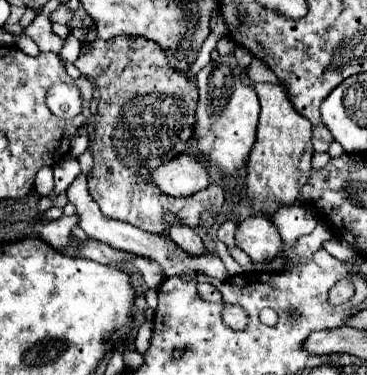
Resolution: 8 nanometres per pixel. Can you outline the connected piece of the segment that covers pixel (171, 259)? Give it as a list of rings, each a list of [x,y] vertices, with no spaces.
[[[77,175],[75,181],[67,187],[67,197],[69,201],[75,205],[77,209],[77,217],[79,217],[79,227],[91,237],[91,239],[97,239],[97,241],[103,241],[107,243],[109,247],[113,249],[119,249],[119,251],[127,251],[127,253],[133,253],[133,255],[139,255],[139,257],[147,257],[155,263],[159,263],[165,271],[167,277],[189,277],[189,275],[197,275],[197,273],[203,273],[205,277],[211,277],[211,279],[227,279],[227,269],[223,267],[223,261],[217,257],[217,255],[211,255],[211,253],[201,253],[201,255],[189,255],[187,251],[183,251],[175,241],[171,241],[169,237],[165,235],[157,235],[157,233],[147,233],[135,225],[129,225],[129,223],[123,223],[123,221],[113,221],[113,219],[107,219],[97,203],[93,201],[93,197],[89,195],[89,189],[87,189],[87,177],[85,175]]]

